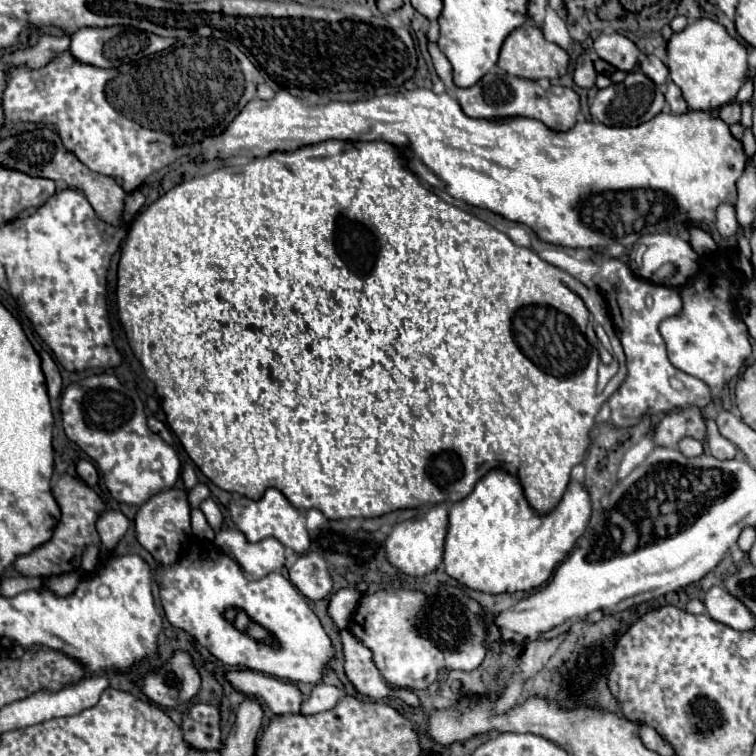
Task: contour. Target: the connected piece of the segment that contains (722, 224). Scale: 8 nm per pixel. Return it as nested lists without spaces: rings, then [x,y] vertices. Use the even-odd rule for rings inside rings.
[[[719,205],[717,209],[717,231],[721,235],[721,239],[731,239],[737,235],[739,225],[735,219],[735,209],[731,205]]]

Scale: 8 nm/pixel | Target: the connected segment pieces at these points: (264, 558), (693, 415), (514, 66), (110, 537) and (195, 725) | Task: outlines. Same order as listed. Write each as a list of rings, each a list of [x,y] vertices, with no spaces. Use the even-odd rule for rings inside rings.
[[[219,531],[215,543],[221,551],[233,555],[249,579],[261,579],[285,565],[285,547],[273,537],[249,543],[241,531]]]
[[[695,405],[667,413],[653,431],[653,443],[657,447],[675,447],[683,437],[705,439],[705,423]]]
[[[525,23],[525,25],[517,27],[505,39],[497,65],[501,69],[505,69],[505,73],[521,77],[521,79],[531,79],[531,81],[549,79],[549,81],[553,81],[553,79],[559,79],[563,73],[567,73],[567,65],[569,65],[567,59],[569,59],[569,55],[561,47],[545,41],[543,33],[537,27],[533,27],[531,23]]]
[[[107,511],[97,521],[97,531],[101,535],[101,549],[113,551],[117,541],[127,533],[131,521],[121,511]]]
[[[193,705],[183,719],[185,741],[201,751],[217,751],[221,747],[219,729],[219,707],[213,705]]]

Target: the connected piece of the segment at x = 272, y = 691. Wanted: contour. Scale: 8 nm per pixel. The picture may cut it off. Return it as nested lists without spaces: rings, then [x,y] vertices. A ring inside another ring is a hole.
[[[225,671],[225,679],[231,683],[235,691],[261,699],[275,715],[297,713],[303,701],[299,689],[293,683],[281,681],[277,677],[267,677],[257,671]]]

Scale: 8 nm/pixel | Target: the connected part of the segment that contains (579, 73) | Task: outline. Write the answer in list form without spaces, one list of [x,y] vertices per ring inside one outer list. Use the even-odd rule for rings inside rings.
[[[579,55],[577,59],[577,65],[575,65],[575,73],[573,73],[573,79],[579,87],[583,89],[591,89],[595,85],[595,69],[593,69],[593,59],[589,55]]]

